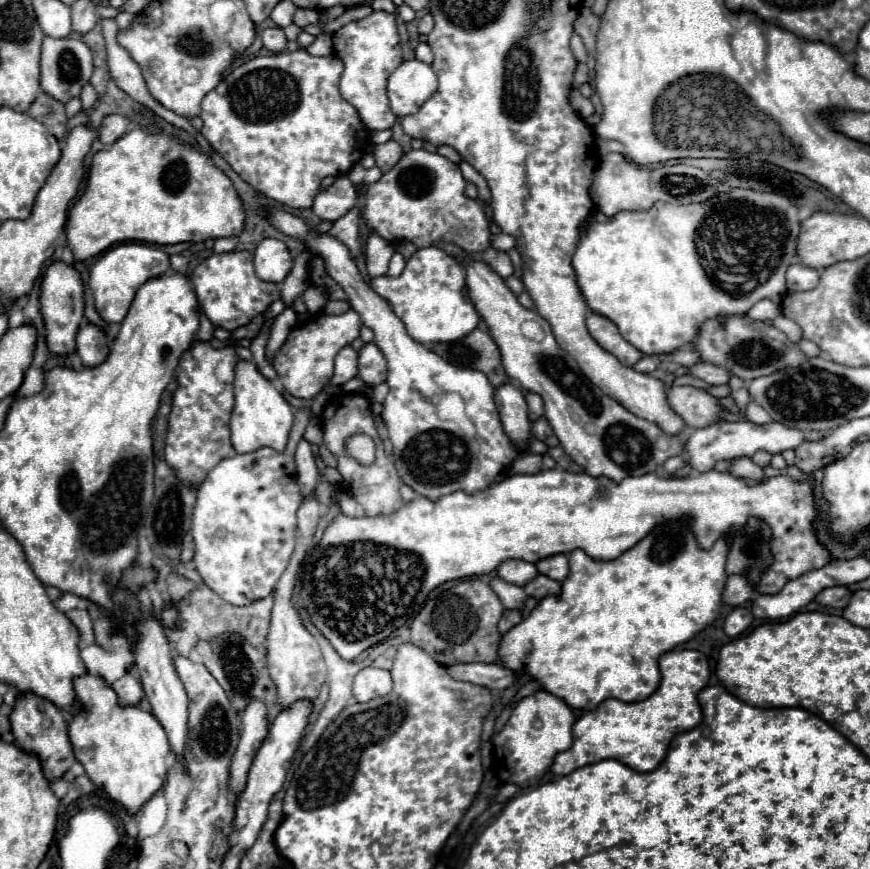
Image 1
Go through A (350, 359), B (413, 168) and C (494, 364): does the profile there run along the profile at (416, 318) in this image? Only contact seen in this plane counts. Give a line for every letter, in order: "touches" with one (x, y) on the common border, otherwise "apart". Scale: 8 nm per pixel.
A: apart
B: touches (425, 246)
C: touches (454, 340)

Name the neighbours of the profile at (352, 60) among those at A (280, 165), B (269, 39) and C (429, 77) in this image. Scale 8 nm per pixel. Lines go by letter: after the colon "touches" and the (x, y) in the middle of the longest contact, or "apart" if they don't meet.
A: touches (343, 97)
B: apart
C: touches (386, 89)

